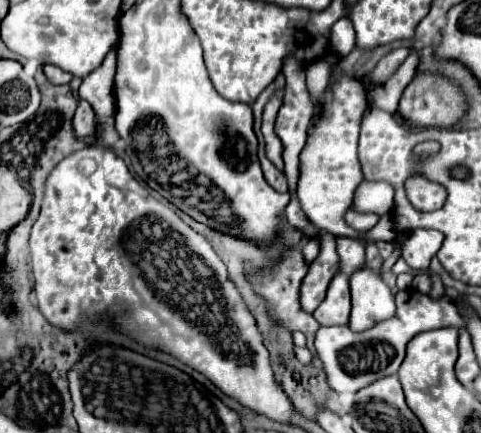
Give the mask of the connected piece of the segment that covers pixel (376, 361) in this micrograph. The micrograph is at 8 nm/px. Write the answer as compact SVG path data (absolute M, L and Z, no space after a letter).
M399 291L395 295L397 311L389 321L381 321L375 329L365 329L361 333L351 331L347 325L341 327L319 327L315 333L315 349L317 357L323 363L323 371L327 375L327 385L337 389L337 393L349 391L357 393L365 385L373 381L395 375L403 357L407 343L423 331L441 329L441 327L457 327L461 329L465 323L457 313L457 307L451 299L443 297L441 301L433 301L417 291Z

